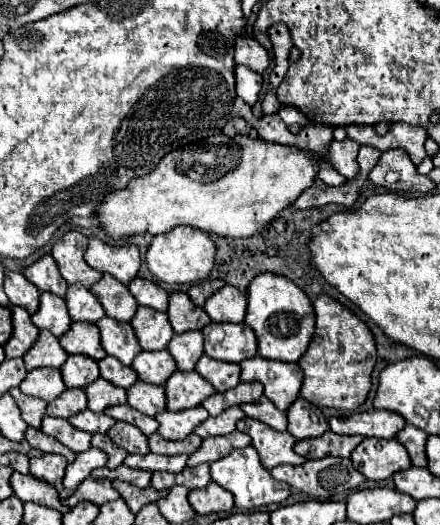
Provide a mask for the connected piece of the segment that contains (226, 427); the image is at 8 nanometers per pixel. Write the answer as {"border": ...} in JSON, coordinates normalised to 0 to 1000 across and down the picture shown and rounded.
{"border":[[[523,775],[523,779],[514,779],[509,787],[500,787],[491,794],[473,794],[459,810],[450,810],[441,817],[441,825],[455,829],[459,836],[486,832],[486,829],[518,829],[518,825],[527,825],[536,817],[536,806],[545,798],[555,798],[555,794],[559,790],[550,787],[545,775]]]}

